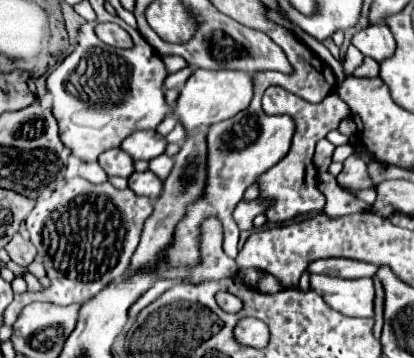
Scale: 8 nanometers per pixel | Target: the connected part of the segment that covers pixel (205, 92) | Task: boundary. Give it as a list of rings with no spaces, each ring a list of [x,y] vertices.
[[[196,69],[184,87],[180,89],[180,95],[176,99],[174,115],[178,117],[180,125],[186,131],[198,129],[198,127],[210,127],[214,123],[226,121],[228,117],[234,117],[240,113],[240,109],[246,109],[252,99],[252,75],[242,71],[208,71],[208,69]]]

